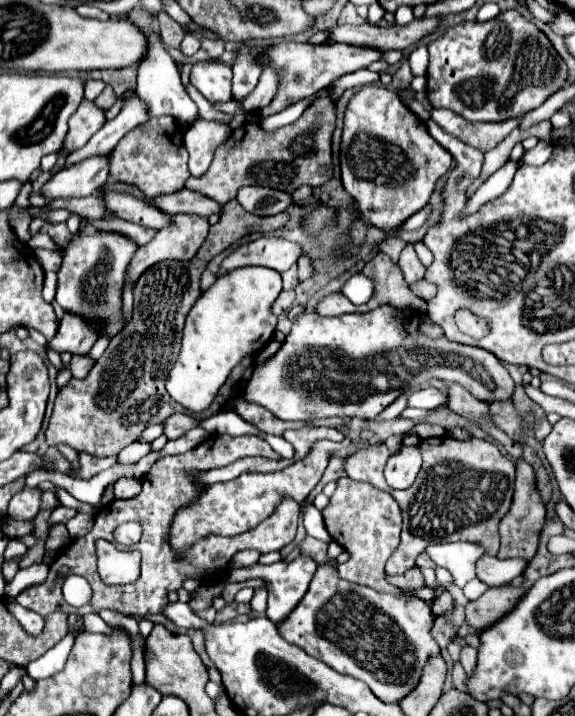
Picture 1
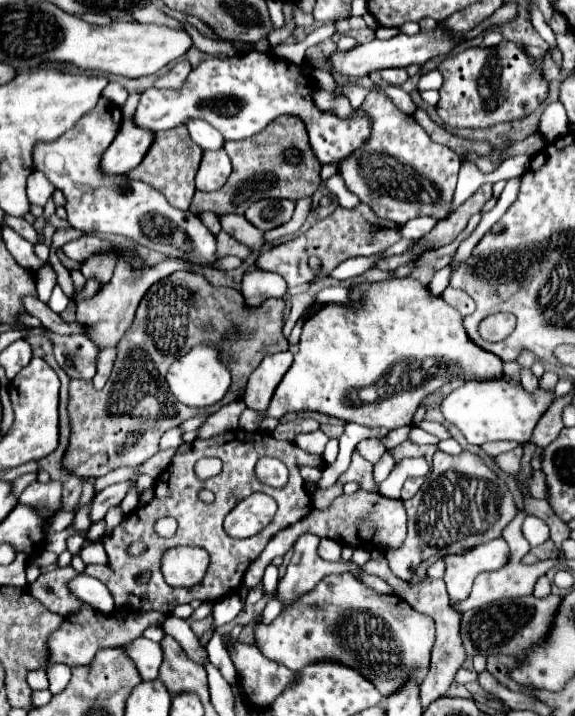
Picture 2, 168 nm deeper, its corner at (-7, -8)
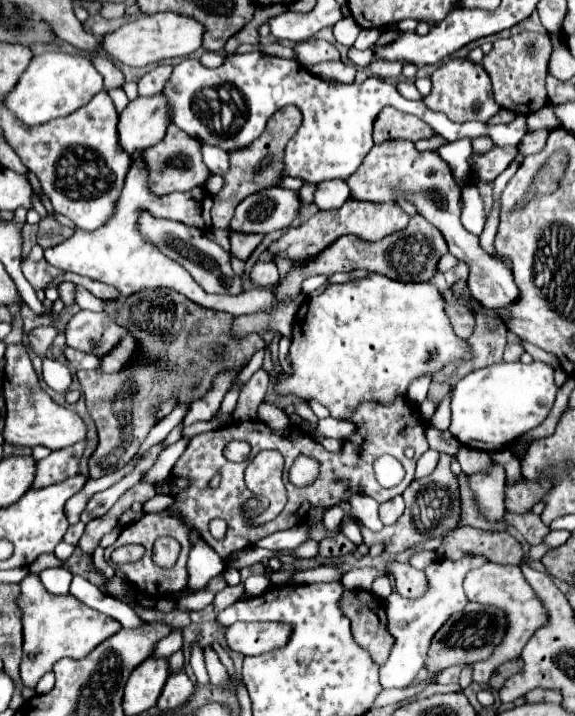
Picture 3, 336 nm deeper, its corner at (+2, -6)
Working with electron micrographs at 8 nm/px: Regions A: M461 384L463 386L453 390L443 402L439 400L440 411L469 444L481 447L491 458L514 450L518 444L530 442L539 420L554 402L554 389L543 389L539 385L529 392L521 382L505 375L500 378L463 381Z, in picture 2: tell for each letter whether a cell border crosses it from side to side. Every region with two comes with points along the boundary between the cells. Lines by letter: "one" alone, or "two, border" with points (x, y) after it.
A: two, border (518, 443), (513, 440), (492, 440), (479, 446)

